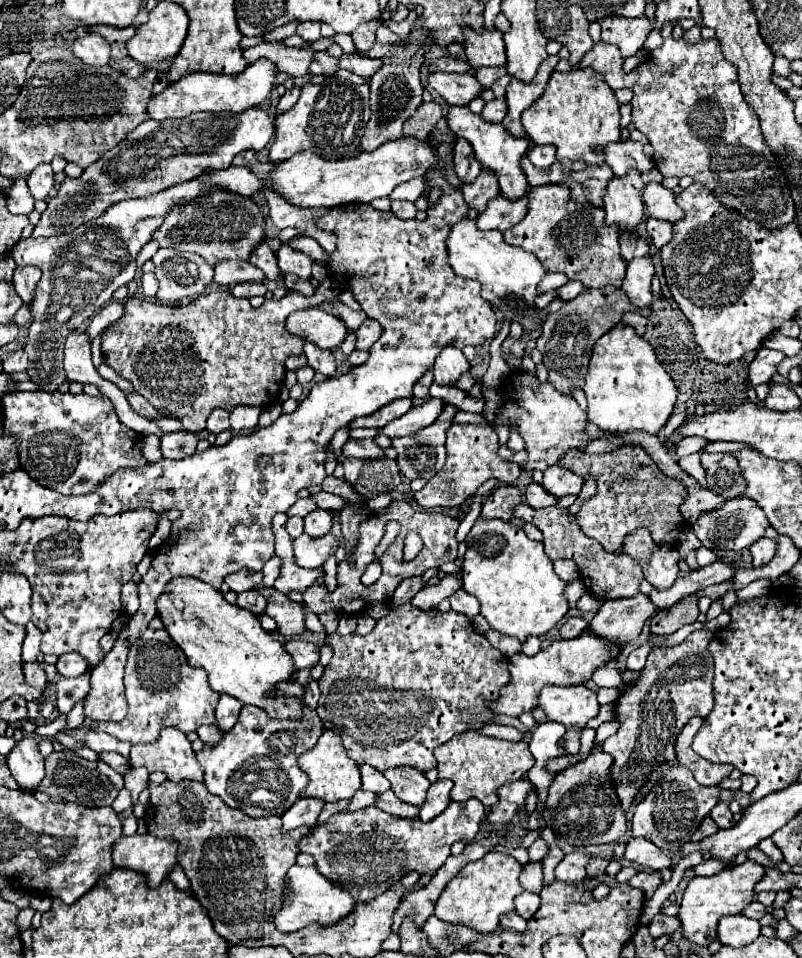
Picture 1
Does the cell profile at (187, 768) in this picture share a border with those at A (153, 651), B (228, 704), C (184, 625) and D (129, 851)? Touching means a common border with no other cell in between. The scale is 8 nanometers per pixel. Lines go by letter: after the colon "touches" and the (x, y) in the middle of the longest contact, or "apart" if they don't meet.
A: touches (158, 733)
B: apart
C: apart
D: apart

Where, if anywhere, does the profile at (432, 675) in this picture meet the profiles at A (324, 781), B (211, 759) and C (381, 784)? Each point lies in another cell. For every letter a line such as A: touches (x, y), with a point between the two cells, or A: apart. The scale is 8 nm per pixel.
A: touches (343, 745)
B: touches (320, 718)
C: touches (372, 766)

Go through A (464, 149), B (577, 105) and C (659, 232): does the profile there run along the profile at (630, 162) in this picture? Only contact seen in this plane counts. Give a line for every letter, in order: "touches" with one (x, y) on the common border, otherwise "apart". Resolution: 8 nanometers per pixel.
A: apart
B: touches (605, 147)
C: apart

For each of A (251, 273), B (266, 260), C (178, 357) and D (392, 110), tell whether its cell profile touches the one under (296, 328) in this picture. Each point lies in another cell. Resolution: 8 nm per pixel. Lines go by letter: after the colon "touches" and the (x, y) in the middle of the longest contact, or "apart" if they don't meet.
A: apart
B: apart
C: touches (286, 320)
D: apart

